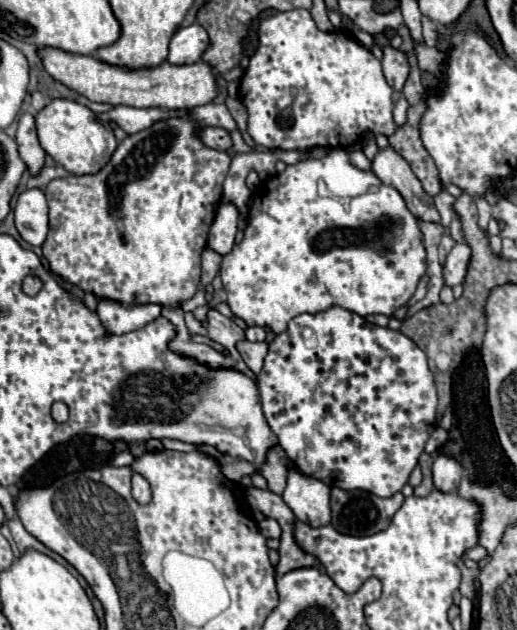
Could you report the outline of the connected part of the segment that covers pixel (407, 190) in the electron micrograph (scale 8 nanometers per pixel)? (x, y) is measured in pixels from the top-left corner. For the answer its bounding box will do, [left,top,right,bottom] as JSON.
[371,147,439,223]

